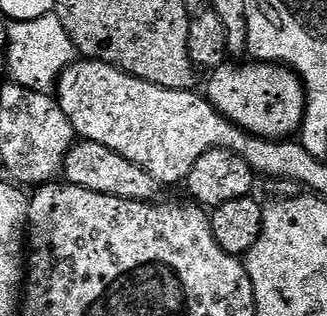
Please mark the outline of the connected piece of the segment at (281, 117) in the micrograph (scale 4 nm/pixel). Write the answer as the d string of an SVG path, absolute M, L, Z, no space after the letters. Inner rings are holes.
M228 61L210 72L205 97L216 111L243 131L263 139L286 140L300 130L304 119L307 98L302 80L284 64L250 62Z

